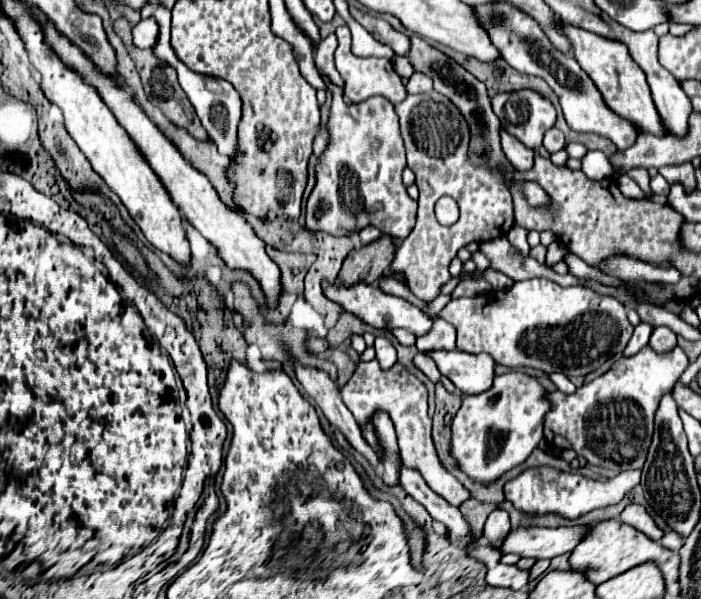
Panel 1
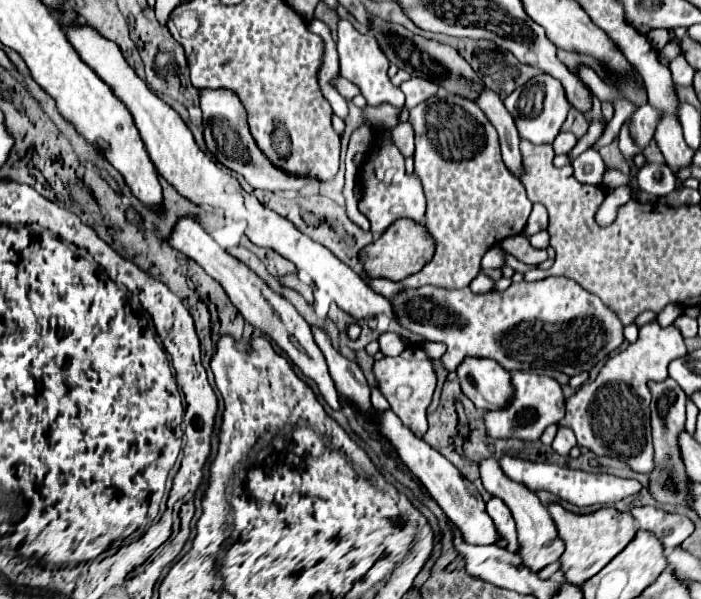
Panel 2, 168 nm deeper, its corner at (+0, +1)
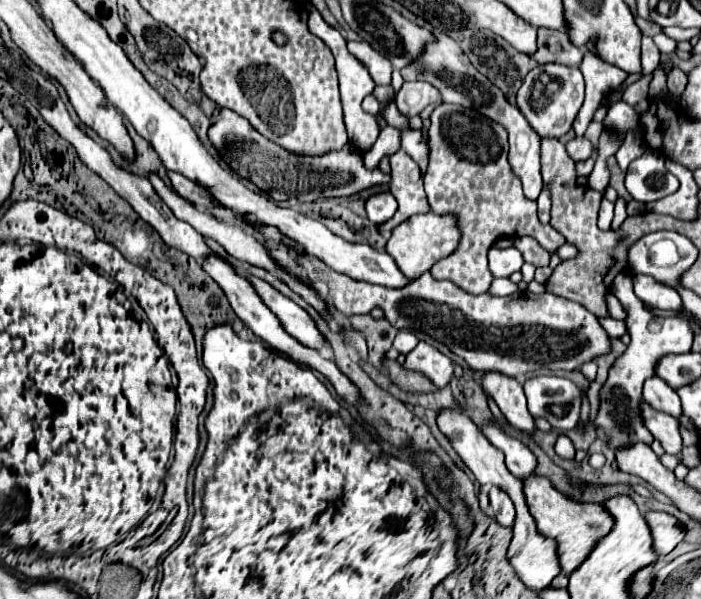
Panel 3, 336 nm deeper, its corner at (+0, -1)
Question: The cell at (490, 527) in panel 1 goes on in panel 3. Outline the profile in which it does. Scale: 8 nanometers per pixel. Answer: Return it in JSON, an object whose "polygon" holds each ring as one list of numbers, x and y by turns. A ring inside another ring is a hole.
{"polygon":[[491,488,489,490,489,500,491,500,491,508,495,512,495,518,501,526,513,526,513,520,516,517,515,508,511,498,501,490,501,488]]}

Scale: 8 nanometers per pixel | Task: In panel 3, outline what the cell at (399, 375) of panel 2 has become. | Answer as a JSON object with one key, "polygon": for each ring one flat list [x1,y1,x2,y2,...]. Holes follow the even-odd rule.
{"polygon":[[419,342,413,352,407,354,407,360,403,364,409,370,423,372,437,384,439,388,445,388,453,376,453,362,445,354,441,354,435,346,427,342]]}

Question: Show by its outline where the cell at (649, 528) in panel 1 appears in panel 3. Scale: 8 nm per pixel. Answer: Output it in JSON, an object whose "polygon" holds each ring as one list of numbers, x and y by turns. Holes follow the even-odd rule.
{"polygon":[[647,512,645,520,653,534,653,550,659,556,669,554,685,536,685,526,667,512]]}

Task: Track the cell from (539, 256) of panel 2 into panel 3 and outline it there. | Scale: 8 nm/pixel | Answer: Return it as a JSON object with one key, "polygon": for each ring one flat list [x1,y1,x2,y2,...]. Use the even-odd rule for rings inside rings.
{"polygon":[[531,237,516,238,513,246,521,252,526,263,535,267,548,266,550,263,550,254]]}

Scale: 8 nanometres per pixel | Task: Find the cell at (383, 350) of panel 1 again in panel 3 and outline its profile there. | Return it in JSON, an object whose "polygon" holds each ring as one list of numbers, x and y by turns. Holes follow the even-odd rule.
{"polygon":[[403,330,403,332,399,332,399,334,397,334,397,338,395,338,393,346,395,346,401,354,409,354,409,352,417,346,417,342,419,342,419,338,417,338,413,332]]}

